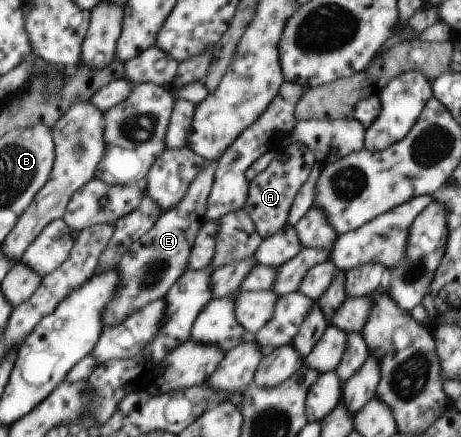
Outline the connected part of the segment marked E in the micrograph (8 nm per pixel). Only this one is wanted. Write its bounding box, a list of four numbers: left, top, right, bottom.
[104,161,217,327]

